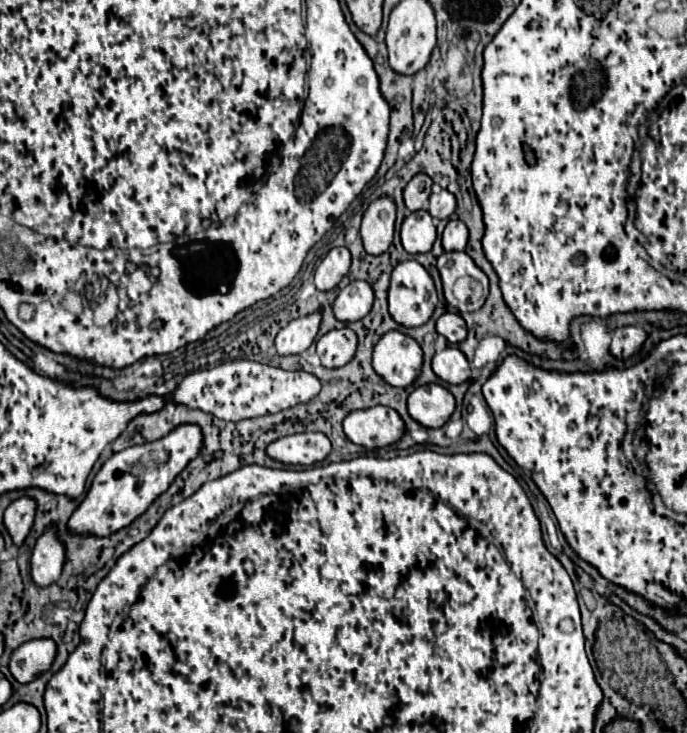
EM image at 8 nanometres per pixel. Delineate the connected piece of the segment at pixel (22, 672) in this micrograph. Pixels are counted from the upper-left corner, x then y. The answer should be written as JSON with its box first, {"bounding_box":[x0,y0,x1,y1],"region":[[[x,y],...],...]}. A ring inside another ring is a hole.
{"bounding_box":[9,639,55,683],"region":[[[51,639],[27,641],[17,647],[9,659],[9,671],[19,683],[31,683],[45,673],[55,659],[55,643]]]}

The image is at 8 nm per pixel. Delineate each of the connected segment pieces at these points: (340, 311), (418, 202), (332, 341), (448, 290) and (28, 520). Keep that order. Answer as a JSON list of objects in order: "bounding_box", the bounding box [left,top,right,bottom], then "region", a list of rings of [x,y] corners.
[{"bounding_box":[333,281,373,323],"region":[[[351,281],[347,287],[343,287],[335,299],[333,311],[335,317],[343,323],[351,323],[351,321],[359,321],[365,315],[369,315],[371,307],[373,307],[373,287],[367,281]]]},{"bounding_box":[405,173,431,211],"region":[[[417,173],[405,187],[405,205],[409,211],[419,211],[427,205],[431,193],[431,177],[425,173]]]},{"bounding_box":[317,327,357,367],"region":[[[349,327],[333,329],[317,341],[317,355],[323,367],[343,367],[349,363],[357,349],[357,335]]]},{"bounding_box":[437,251,489,309],"region":[[[445,251],[437,259],[437,269],[439,269],[441,281],[443,281],[443,295],[451,307],[455,307],[455,309],[459,307],[459,299],[453,293],[453,285],[457,283],[459,277],[471,277],[483,285],[483,295],[477,301],[477,307],[483,305],[485,297],[489,295],[489,279],[485,273],[481,273],[481,269],[477,269],[477,265],[473,265],[473,259],[465,251],[451,251],[451,253]]]},{"bounding_box":[3,497,35,547],"region":[[[21,497],[17,501],[13,501],[3,515],[3,523],[9,531],[9,535],[13,537],[13,543],[19,547],[23,543],[23,539],[27,537],[31,525],[33,525],[33,517],[35,517],[35,501],[29,497]]]}]

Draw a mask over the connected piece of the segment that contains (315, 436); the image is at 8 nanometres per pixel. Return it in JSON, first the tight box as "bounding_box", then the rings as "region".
{"bounding_box":[267,433,331,465],"region":[[[295,433],[281,437],[267,445],[267,455],[283,465],[315,465],[321,463],[329,451],[331,443],[325,433]]]}

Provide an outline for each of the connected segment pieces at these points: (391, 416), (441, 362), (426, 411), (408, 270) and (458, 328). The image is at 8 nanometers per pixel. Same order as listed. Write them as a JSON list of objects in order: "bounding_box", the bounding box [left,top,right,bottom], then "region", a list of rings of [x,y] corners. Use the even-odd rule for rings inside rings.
[{"bounding_box":[343,405,403,449],"region":[[[377,405],[371,409],[351,411],[343,421],[343,431],[349,441],[375,449],[399,441],[403,435],[403,421],[397,411]]]},{"bounding_box":[433,347,471,383],"region":[[[445,347],[433,357],[433,371],[445,383],[463,383],[471,377],[471,365],[457,347]]]},{"bounding_box":[407,383,455,429],"region":[[[427,383],[417,387],[409,395],[407,411],[411,419],[415,419],[419,425],[427,429],[437,429],[443,427],[455,411],[455,397],[449,389],[437,383]]]},{"bounding_box":[389,261,437,327],"region":[[[401,261],[391,273],[389,313],[403,327],[421,327],[437,305],[431,275],[417,261]]]},{"bounding_box":[437,313,467,343],"region":[[[443,313],[437,319],[437,333],[443,335],[449,343],[461,343],[467,337],[467,327],[463,317],[455,313]]]}]

